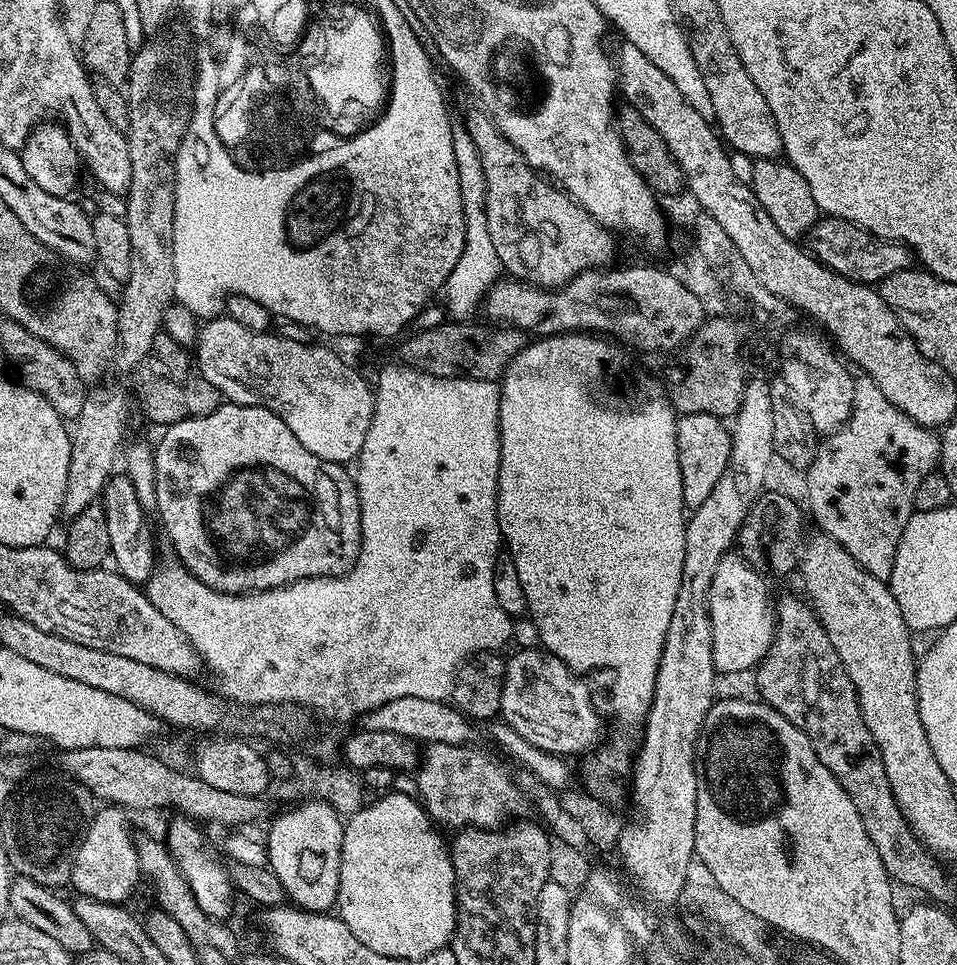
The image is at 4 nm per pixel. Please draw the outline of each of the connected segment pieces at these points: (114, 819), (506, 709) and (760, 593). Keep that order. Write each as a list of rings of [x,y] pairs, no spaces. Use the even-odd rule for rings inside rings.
[[[104,806],[91,817],[88,822],[88,833],[84,835],[84,841],[78,846],[78,854],[74,858],[72,867],[71,887],[76,887],[76,892],[81,896],[88,896],[98,902],[123,905],[132,896],[136,883],[142,880],[138,858],[134,847],[133,837],[128,837],[129,813],[122,807]]]
[[[521,648],[513,653],[504,666],[500,703],[503,723],[518,730],[526,742],[556,756],[573,758],[583,752],[591,753],[601,743],[600,716],[592,705],[592,692],[584,681],[587,679],[570,671],[557,656],[549,656],[540,648]]]
[[[729,554],[718,562],[718,570],[714,570],[714,582],[710,582],[708,595],[708,613],[712,623],[712,658],[717,673],[744,672],[755,669],[756,665],[770,650],[772,639],[776,636],[776,610],[774,596],[768,593],[768,584],[763,575],[755,572],[752,565],[745,562],[739,554]]]

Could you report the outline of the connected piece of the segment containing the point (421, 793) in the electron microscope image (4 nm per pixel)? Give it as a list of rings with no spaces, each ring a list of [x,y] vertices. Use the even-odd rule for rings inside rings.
[[[430,744],[423,749],[422,759],[414,772],[416,791],[420,803],[424,805],[424,811],[432,817],[437,825],[443,826],[443,824],[445,824],[446,827],[452,828],[451,830],[459,830],[461,828],[490,828],[500,830],[509,823],[507,820],[510,819],[511,816],[518,815],[519,812],[523,810],[524,804],[526,805],[526,797],[524,793],[520,791],[520,787],[516,785],[513,773],[511,771],[508,773],[490,753],[483,752],[482,749],[476,747],[477,746],[473,746],[472,744]]]

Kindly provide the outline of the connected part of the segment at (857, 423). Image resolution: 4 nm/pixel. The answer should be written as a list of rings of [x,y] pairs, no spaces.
[[[861,375],[854,383],[852,413],[845,424],[829,432],[816,445],[814,462],[806,470],[808,476],[807,511],[816,519],[823,535],[834,538],[874,578],[887,582],[890,570],[894,570],[894,554],[898,550],[898,538],[906,530],[906,522],[914,511],[914,494],[918,482],[926,474],[937,471],[940,462],[940,436],[931,428],[914,422],[890,398],[878,390],[870,377]]]

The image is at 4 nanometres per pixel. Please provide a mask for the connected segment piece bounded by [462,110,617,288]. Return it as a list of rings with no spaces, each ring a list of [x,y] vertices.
[[[475,111],[463,117],[462,123],[474,146],[478,146],[478,154],[482,158],[482,174],[486,174],[486,226],[490,230],[490,239],[494,241],[494,251],[498,253],[501,269],[509,277],[526,284],[560,288],[563,284],[569,284],[580,272],[609,267],[615,261],[612,259],[616,256],[617,237],[586,210],[582,210],[582,206],[578,206],[578,202],[574,202],[563,188],[529,166],[524,155],[498,131],[487,112]]]

